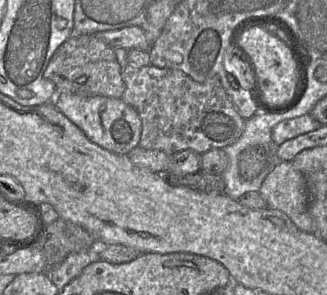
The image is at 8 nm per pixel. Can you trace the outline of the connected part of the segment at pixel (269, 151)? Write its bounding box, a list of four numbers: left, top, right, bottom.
[239,140,282,180]

